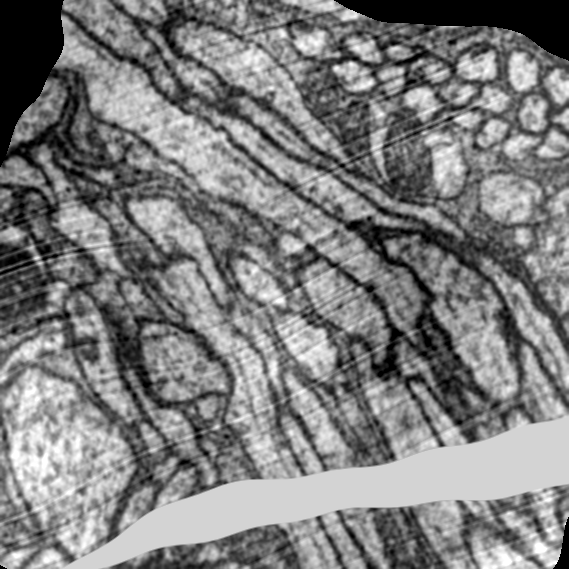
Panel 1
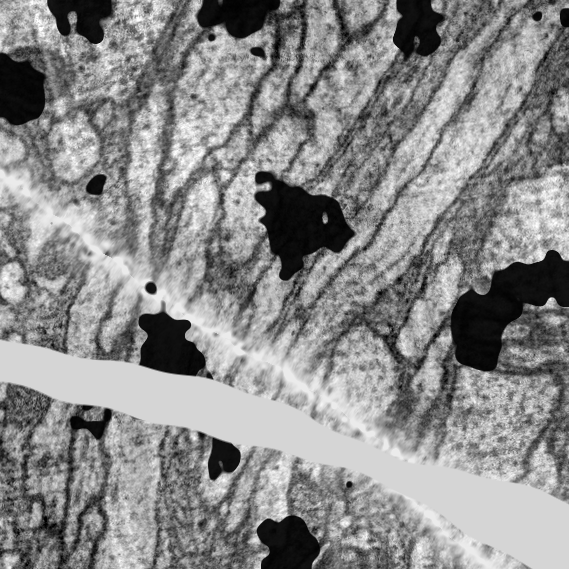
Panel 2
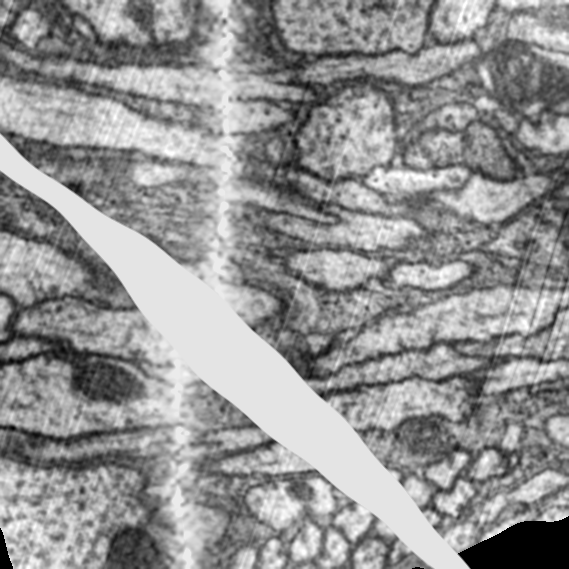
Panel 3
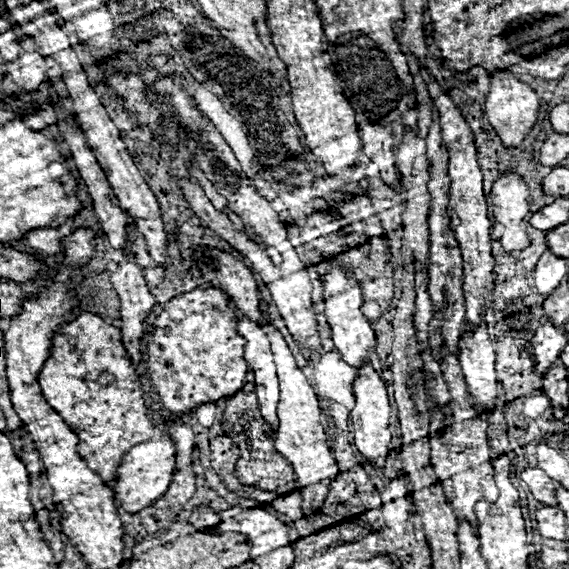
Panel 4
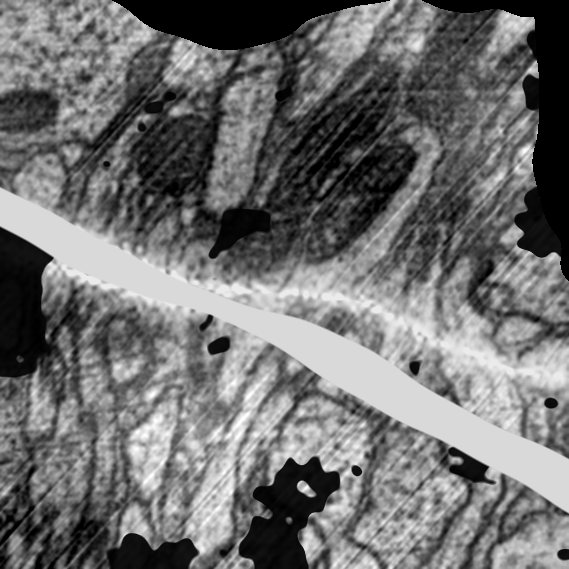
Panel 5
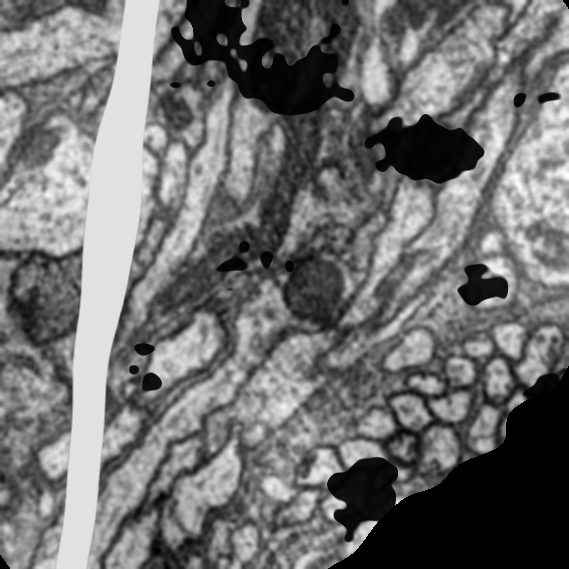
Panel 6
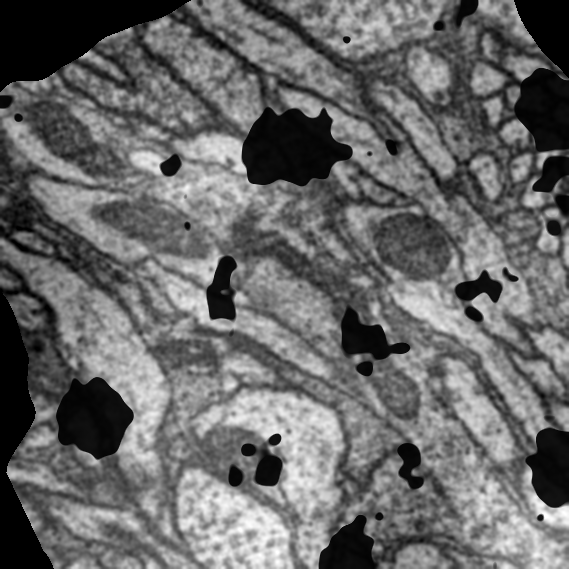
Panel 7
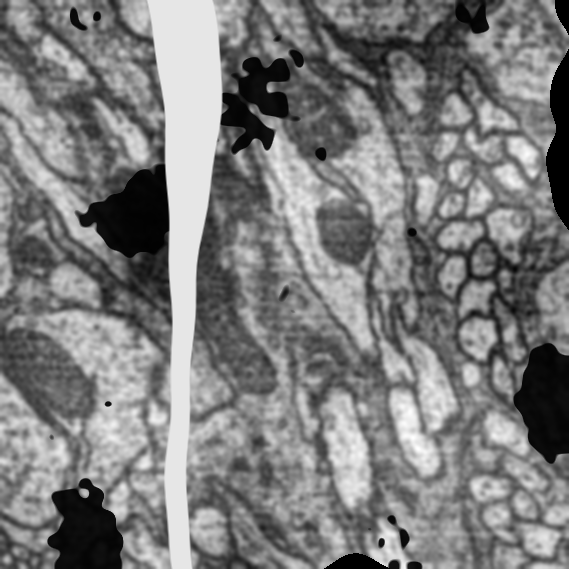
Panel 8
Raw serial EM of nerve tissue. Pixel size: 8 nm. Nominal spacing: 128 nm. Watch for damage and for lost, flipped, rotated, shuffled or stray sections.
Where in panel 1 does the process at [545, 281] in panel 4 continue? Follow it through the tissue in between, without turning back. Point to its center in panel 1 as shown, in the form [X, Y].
[422, 98]

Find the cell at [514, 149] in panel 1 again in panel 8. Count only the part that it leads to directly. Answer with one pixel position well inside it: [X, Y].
[448, 141]

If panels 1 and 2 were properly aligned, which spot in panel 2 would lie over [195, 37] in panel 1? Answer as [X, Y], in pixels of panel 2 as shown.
[37, 550]

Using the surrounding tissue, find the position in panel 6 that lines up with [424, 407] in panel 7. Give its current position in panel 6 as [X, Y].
[156, 329]

